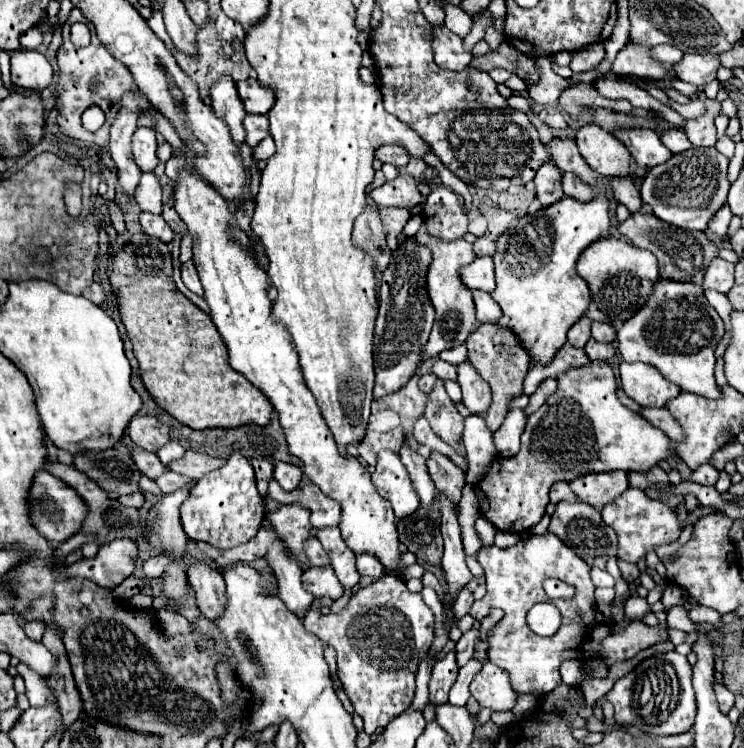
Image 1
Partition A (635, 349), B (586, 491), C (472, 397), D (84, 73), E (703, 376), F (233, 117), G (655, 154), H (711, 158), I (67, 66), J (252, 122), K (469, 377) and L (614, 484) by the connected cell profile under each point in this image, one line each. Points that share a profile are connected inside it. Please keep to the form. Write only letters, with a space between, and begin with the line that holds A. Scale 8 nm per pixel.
A E
B L
C K
D I
F
G
H
J

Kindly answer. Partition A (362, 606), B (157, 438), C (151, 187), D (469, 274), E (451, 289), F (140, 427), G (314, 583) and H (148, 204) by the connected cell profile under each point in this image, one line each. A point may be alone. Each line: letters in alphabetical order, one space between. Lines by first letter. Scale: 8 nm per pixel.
A
B F
C H
D
E
G

